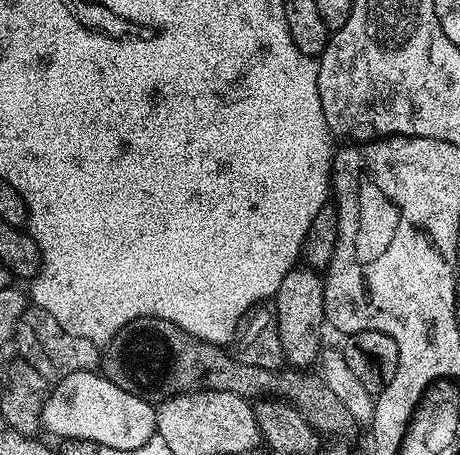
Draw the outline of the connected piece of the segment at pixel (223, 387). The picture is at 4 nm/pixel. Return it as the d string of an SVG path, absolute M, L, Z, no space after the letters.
M140 317L131 323L124 325L111 340L105 342L101 355L100 372L106 379L114 381L123 391L131 392L143 400L160 403L169 397L180 393L198 393L199 391L231 391L235 395L246 399L280 399L294 405L307 419L307 423L317 431L318 434L334 433L334 438L341 439L344 433L355 429L355 422L351 417L351 411L343 407L343 403L331 392L331 387L322 381L320 376L309 371L298 371L292 367L279 369L263 369L251 367L247 363L237 360L232 352L226 351L222 346L212 345L171 323L167 319L158 317Z

